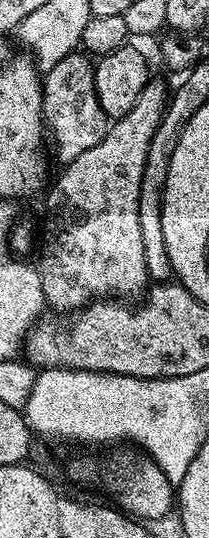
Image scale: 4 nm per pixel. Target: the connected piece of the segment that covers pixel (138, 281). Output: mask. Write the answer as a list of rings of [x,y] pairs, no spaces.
[[[158,77],[151,78],[149,83],[144,85],[144,93],[140,93],[140,97],[136,100],[136,105],[132,105],[132,109],[128,113],[124,113],[124,117],[113,120],[106,128],[106,135],[96,145],[92,145],[92,149],[84,149],[84,153],[80,153],[80,157],[76,157],[71,163],[65,164],[61,168],[62,172],[58,175],[58,180],[54,184],[49,184],[46,195],[46,232],[41,232],[40,247],[42,243],[42,252],[38,255],[38,263],[36,270],[40,277],[40,285],[44,289],[44,297],[46,298],[46,307],[51,311],[67,311],[73,313],[87,307],[89,303],[93,303],[100,299],[109,299],[111,297],[130,297],[126,295],[141,296],[144,288],[147,286],[150,278],[149,271],[145,265],[144,242],[140,229],[140,213],[138,212],[138,198],[140,197],[141,178],[144,177],[145,158],[148,157],[149,142],[152,141],[153,134],[156,133],[157,127],[162,121],[162,114],[166,110],[168,102],[168,87],[158,80]]]

